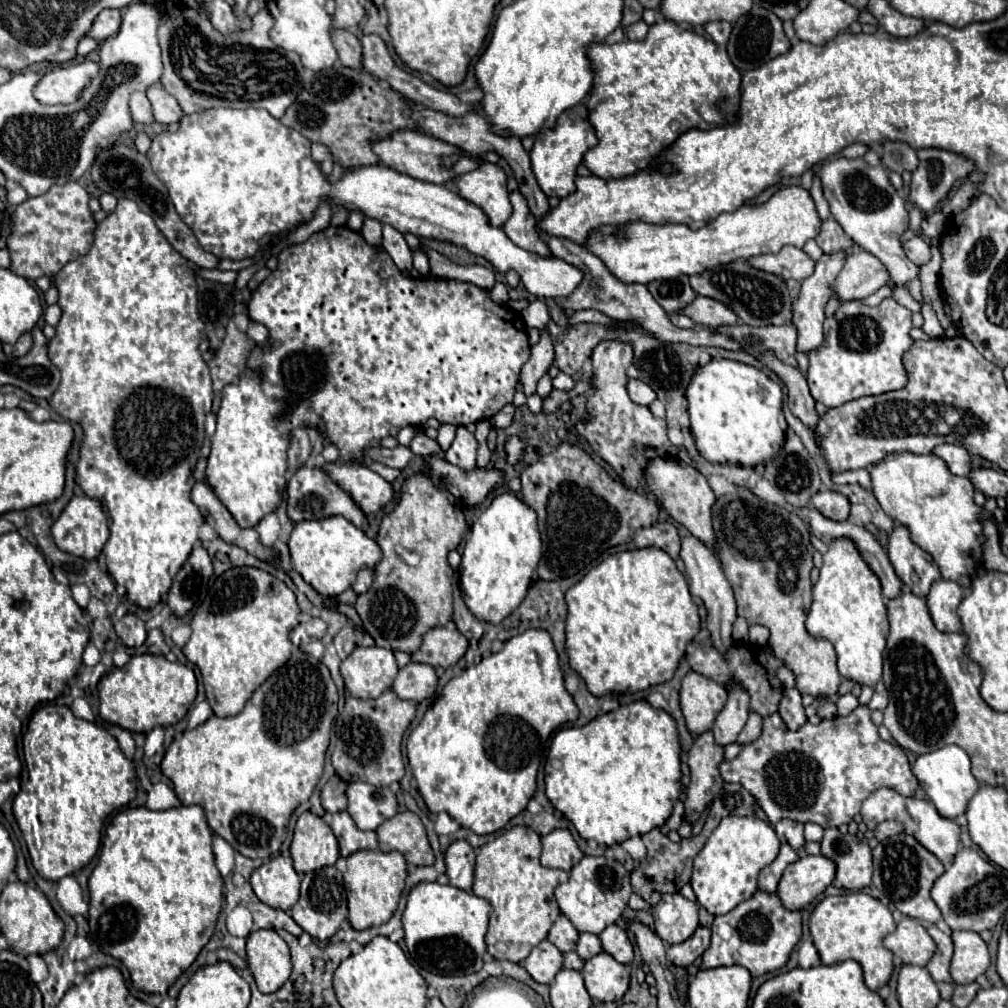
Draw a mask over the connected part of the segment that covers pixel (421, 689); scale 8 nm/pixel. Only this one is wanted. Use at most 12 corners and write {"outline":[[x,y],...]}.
{"outline":[[408,663],[398,671],[392,691],[420,703],[436,691],[432,665]]}

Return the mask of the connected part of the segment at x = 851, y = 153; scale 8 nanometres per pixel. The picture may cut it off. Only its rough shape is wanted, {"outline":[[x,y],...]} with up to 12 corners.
{"outline":[[864,143],[844,147],[836,157],[862,157],[866,153]]}

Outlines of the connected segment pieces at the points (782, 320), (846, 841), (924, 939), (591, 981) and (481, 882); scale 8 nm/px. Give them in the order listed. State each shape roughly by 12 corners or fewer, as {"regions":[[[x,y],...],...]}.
{"regions":[[[734,261],[692,275],[750,327],[788,325],[784,279]],[[836,827],[820,851],[836,863],[834,887],[872,883],[872,851]],[[910,917],[884,939],[904,965],[924,967],[936,943]],[[602,951],[584,963],[590,997],[612,1003],[630,983],[628,965]],[[512,827],[476,849],[494,959],[524,961],[560,915],[562,869]]]}

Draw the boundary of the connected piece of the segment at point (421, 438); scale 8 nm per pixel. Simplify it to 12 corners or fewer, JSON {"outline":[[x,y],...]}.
{"outline":[[424,431],[414,435],[410,449],[416,455],[430,457],[440,451],[434,439]]}

